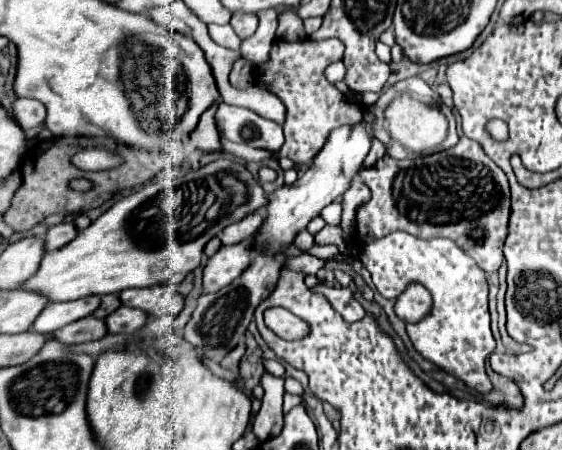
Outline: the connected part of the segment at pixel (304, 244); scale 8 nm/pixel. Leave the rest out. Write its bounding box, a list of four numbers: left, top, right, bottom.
[295,231,315,253]

